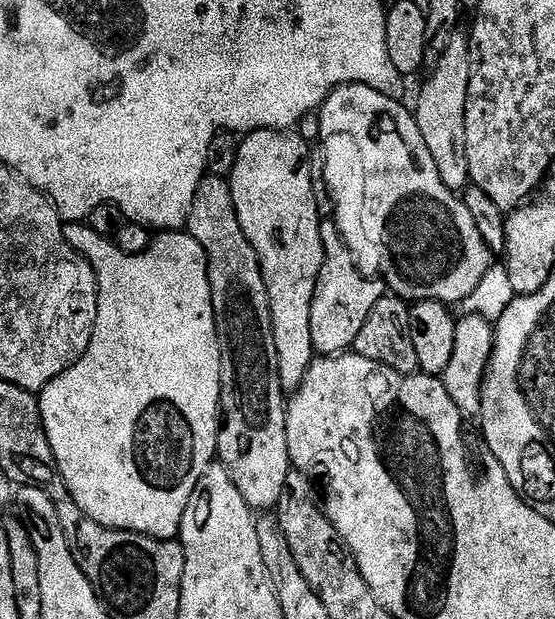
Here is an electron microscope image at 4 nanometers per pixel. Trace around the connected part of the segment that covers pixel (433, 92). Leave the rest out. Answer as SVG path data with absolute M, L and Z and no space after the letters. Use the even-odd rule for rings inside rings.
M455 33L448 41L448 47L437 56L438 64L430 71L422 92L418 95L418 108L413 108L414 120L418 123L420 137L432 153L432 161L440 173L440 181L450 191L465 192L470 183L470 170L466 160L466 102L470 80L470 37Z

